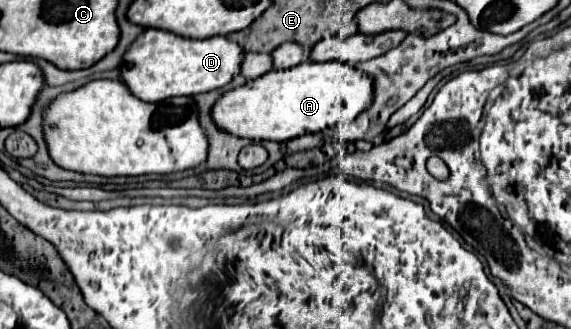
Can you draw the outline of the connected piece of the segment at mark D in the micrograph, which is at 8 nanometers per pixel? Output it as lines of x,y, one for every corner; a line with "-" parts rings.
146,28
124,56
122,78
130,92
144,102
162,102
174,96
196,96
222,88
240,74
244,50
226,36
204,40
184,38
168,30

